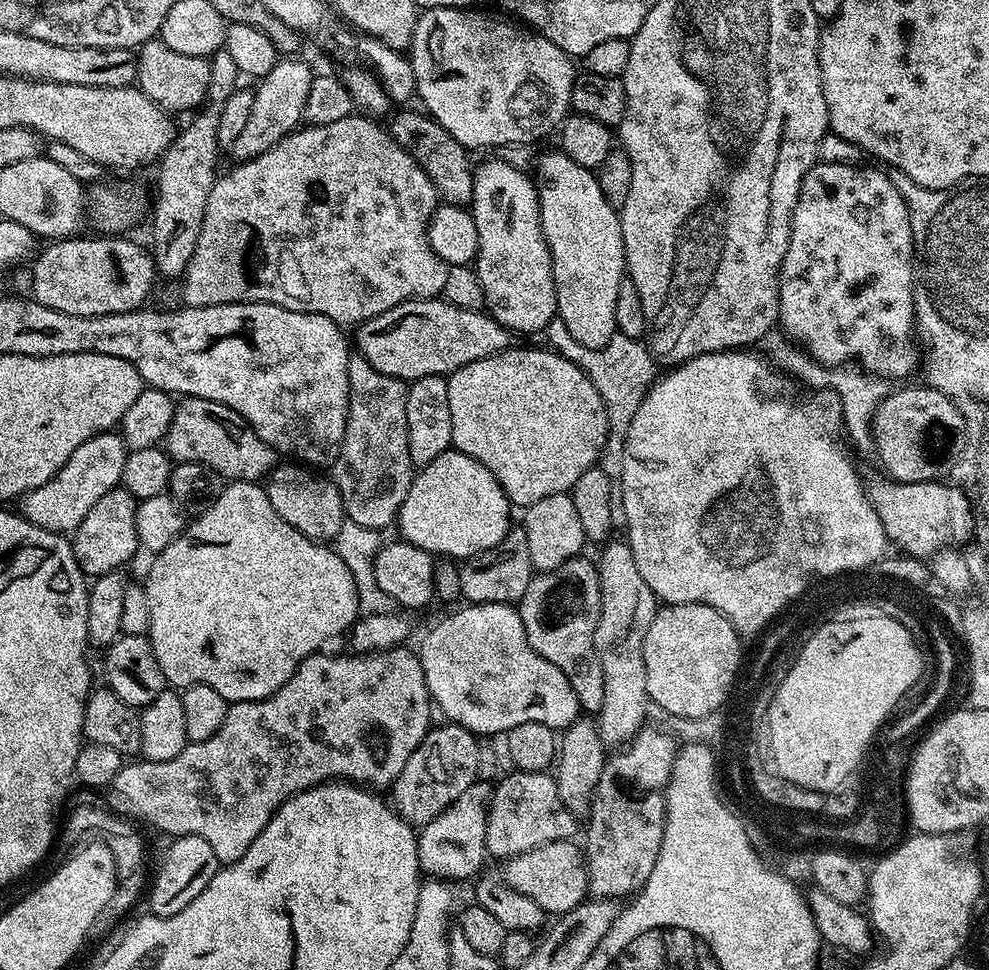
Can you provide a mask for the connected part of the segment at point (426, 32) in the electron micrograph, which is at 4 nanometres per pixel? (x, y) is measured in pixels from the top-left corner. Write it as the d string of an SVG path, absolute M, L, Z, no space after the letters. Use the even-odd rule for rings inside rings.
M425 8L417 15L410 45L416 96L424 103L423 111L437 120L463 148L532 144L552 127L553 131L562 124L571 109L576 77L573 59L545 36L512 24L467 8Z

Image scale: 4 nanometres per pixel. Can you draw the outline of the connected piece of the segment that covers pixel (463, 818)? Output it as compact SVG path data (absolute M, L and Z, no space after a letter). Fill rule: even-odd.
M477 779L476 783L470 786L470 790L466 790L466 794L458 798L458 802L454 802L446 811L438 814L438 818L419 829L416 845L421 873L443 881L455 882L454 880L464 880L467 876L475 877L481 871L479 868L488 856L486 818L492 790L493 785L489 781Z

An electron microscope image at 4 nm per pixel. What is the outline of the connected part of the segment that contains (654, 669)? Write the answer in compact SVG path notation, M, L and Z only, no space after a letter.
M669 604L656 613L650 630L646 630L644 661L646 662L646 690L648 699L664 712L680 720L702 718L716 713L721 705L727 680L733 675L736 663L742 660L740 653L742 637L735 626L721 612L705 604Z

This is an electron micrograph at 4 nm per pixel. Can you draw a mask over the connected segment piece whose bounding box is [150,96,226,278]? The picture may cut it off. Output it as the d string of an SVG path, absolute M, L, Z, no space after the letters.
M207 96L206 102L190 119L190 124L183 130L180 131L173 137L173 140L170 146L167 147L167 150L164 151L163 155L157 161L155 170L156 171L156 196L154 192L154 199L152 202L152 209L150 212L150 220L152 216L152 244L150 243L150 252L153 257L153 260L157 266L157 273L161 277L176 278L181 277L184 273L185 267L189 264L190 258L193 257L194 248L197 246L198 234L201 233L202 218L205 217L205 208L206 202L209 201L210 190L213 189L213 186L216 184L218 179L218 171L216 172L216 164L218 162L218 154L220 152L220 147L217 142L217 134L219 127L219 119L222 118L222 109L226 104L226 100L216 100L216 96Z

